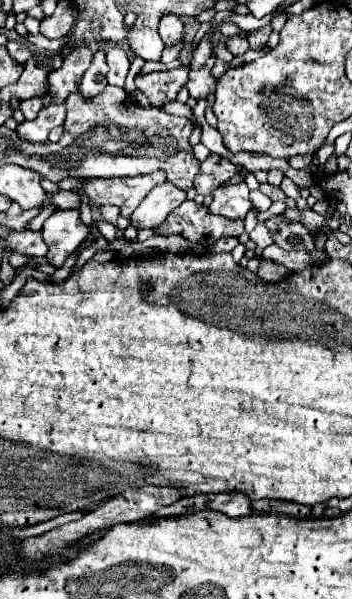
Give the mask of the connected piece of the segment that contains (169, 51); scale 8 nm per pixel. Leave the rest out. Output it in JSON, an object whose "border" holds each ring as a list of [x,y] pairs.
{"border":[[[185,39],[179,44],[179,45],[173,45],[173,46],[165,46],[162,56],[161,56],[161,61],[162,63],[169,63],[174,61],[179,57],[180,51],[183,48]]]}

